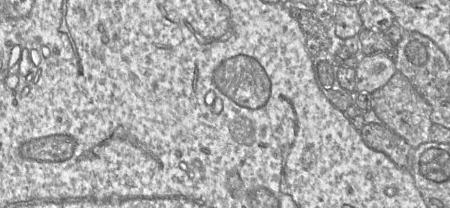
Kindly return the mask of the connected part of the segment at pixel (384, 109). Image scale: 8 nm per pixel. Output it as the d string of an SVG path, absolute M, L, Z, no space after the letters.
M400 72L372 94L372 109L380 122L402 137L413 149L430 141L431 106Z

